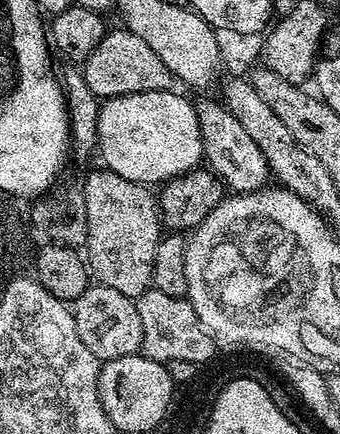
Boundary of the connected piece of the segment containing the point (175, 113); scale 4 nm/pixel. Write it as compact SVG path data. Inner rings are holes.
M175 90L166 92L138 92L113 96L102 101L97 122L98 155L103 155L106 171L121 174L121 178L129 178L129 182L159 186L177 176L183 176L200 167L204 159L203 138L199 129L199 119L195 113L195 105L189 99L178 96Z

